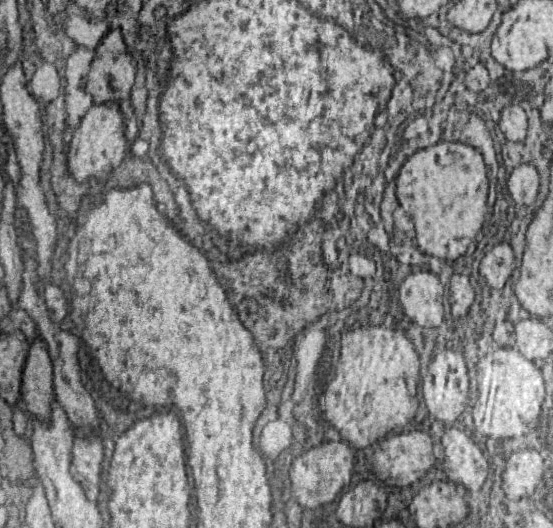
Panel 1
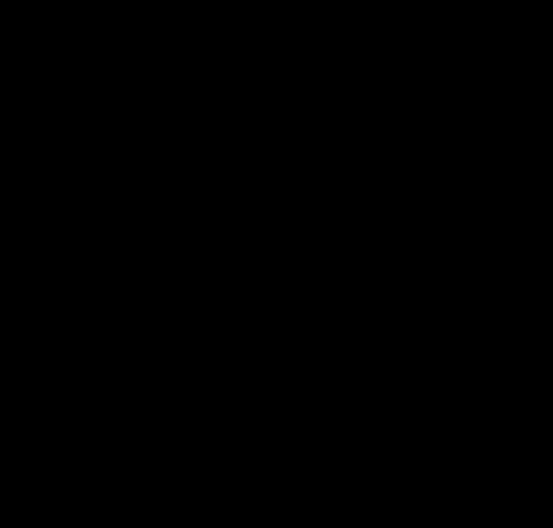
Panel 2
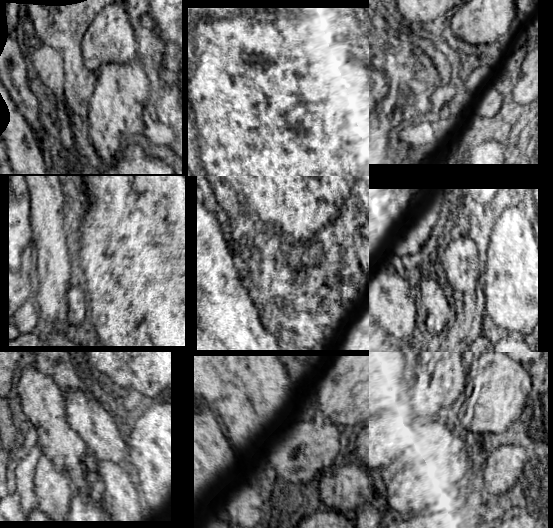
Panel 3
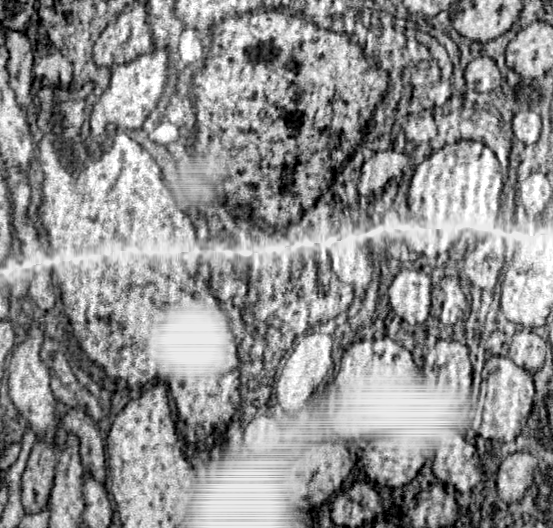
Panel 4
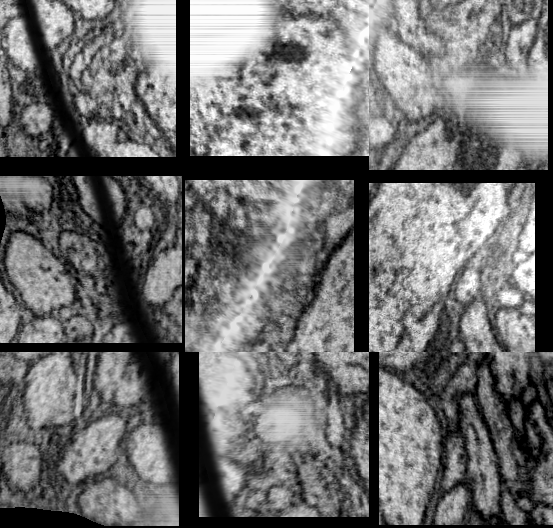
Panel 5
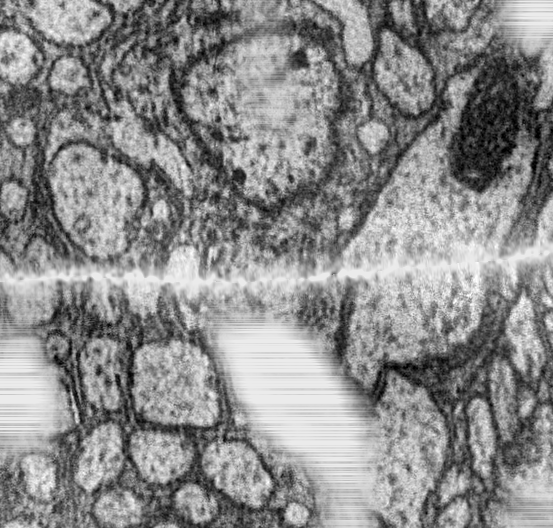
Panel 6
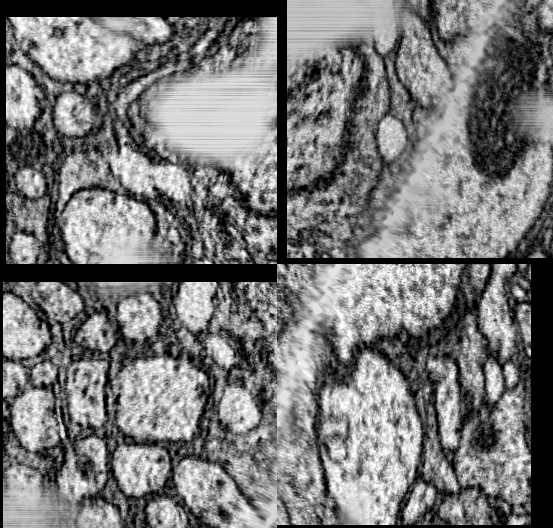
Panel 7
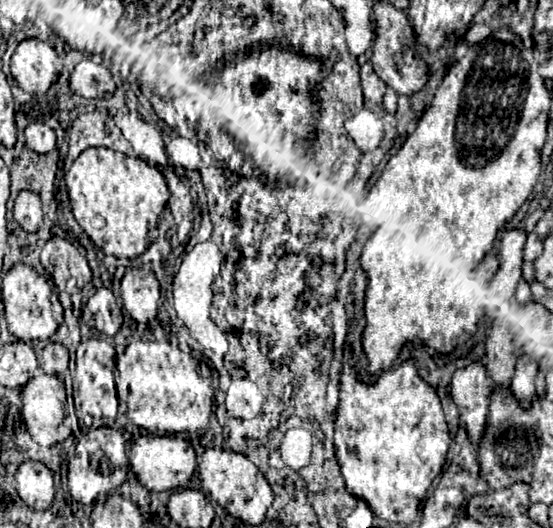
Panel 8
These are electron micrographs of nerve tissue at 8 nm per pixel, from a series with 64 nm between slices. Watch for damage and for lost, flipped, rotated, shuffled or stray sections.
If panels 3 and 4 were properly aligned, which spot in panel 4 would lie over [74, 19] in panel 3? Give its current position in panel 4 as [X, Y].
[87, 28]

